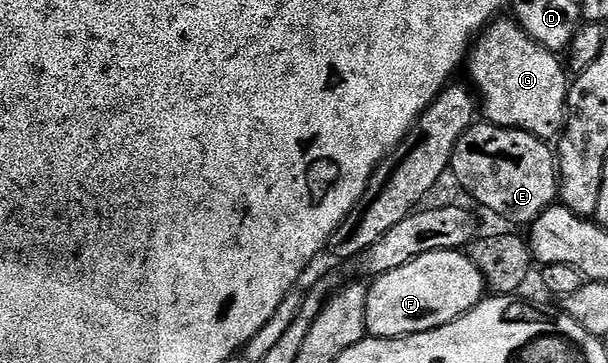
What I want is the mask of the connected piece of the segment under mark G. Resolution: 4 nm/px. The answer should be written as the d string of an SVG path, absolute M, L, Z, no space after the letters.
M503 20L493 21L473 40L466 58L467 80L482 98L483 120L498 127L521 129L541 139L559 138L564 127L570 84L565 62L530 39L515 20Z

